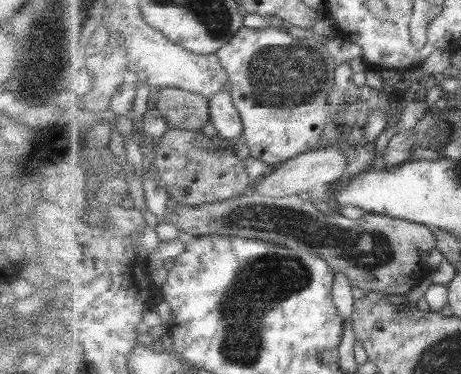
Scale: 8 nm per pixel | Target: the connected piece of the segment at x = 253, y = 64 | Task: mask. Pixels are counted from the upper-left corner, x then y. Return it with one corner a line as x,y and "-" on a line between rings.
245,25
217,55
231,77
231,94
241,112
245,127
244,137
251,156
268,161
272,168
279,168
294,157
323,146
331,117
329,93
336,85
340,61
331,57
326,46
314,42
309,36
304,39
296,38
287,27
269,26
260,30

